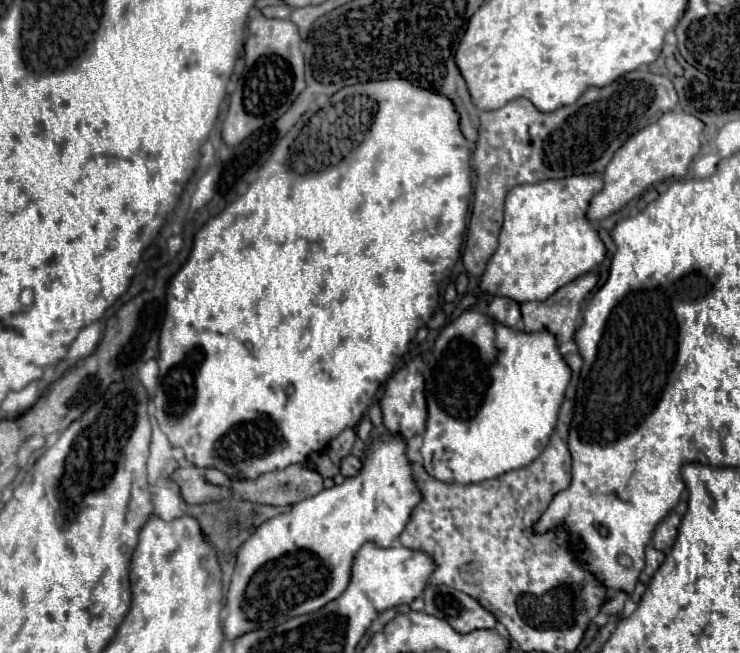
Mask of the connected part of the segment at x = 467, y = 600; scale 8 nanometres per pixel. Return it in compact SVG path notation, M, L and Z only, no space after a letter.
M429 585L423 591L425 613L445 619L455 631L471 633L477 629L495 629L497 619L473 597L447 585Z

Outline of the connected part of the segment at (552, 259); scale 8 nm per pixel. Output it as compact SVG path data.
M573 175L567 179L549 179L533 185L517 185L507 193L505 199L505 223L499 233L499 247L493 257L487 261L487 267L481 275L479 289L489 297L507 297L515 299L519 305L527 301L545 301L559 287L571 283L573 279L585 275L591 267L599 265L605 259L605 247L585 219L587 205L595 193L603 189L601 175Z

